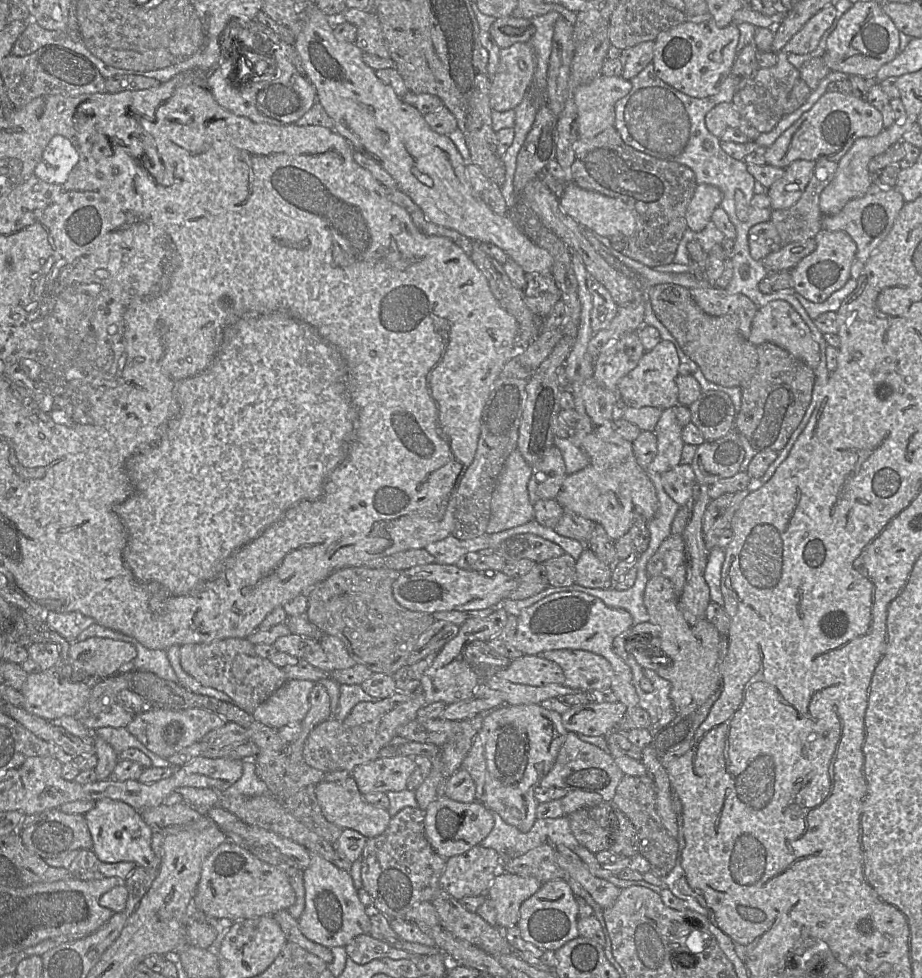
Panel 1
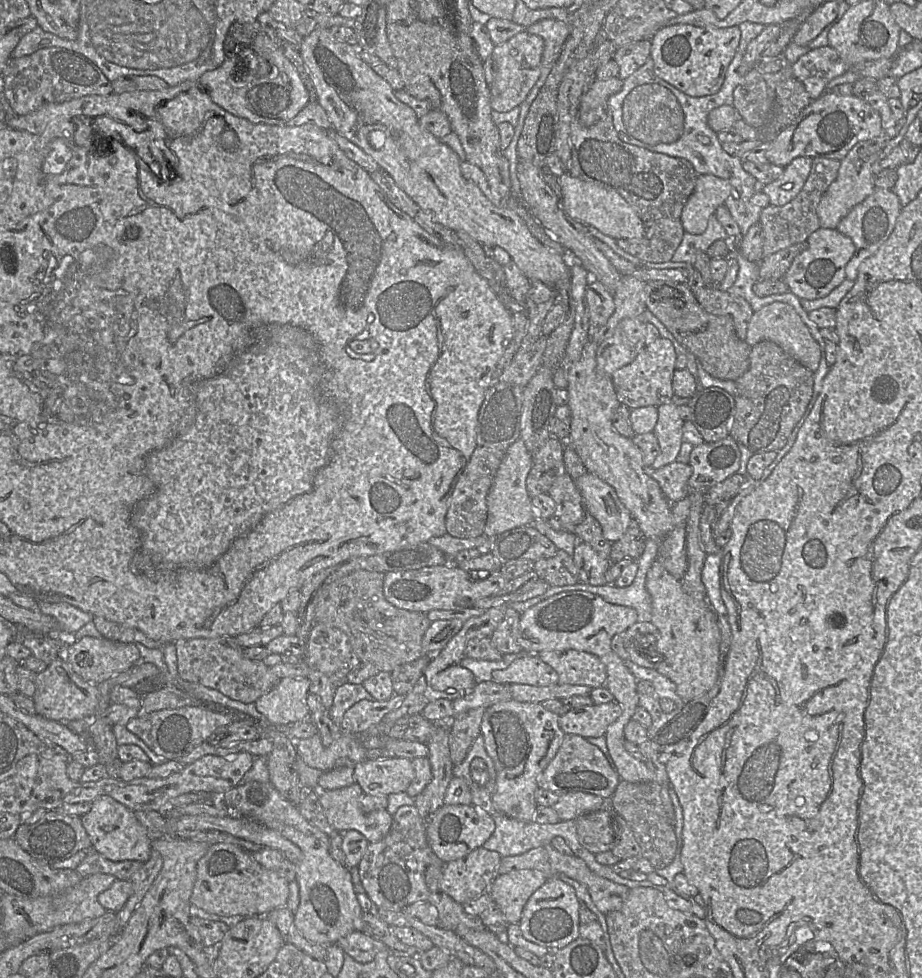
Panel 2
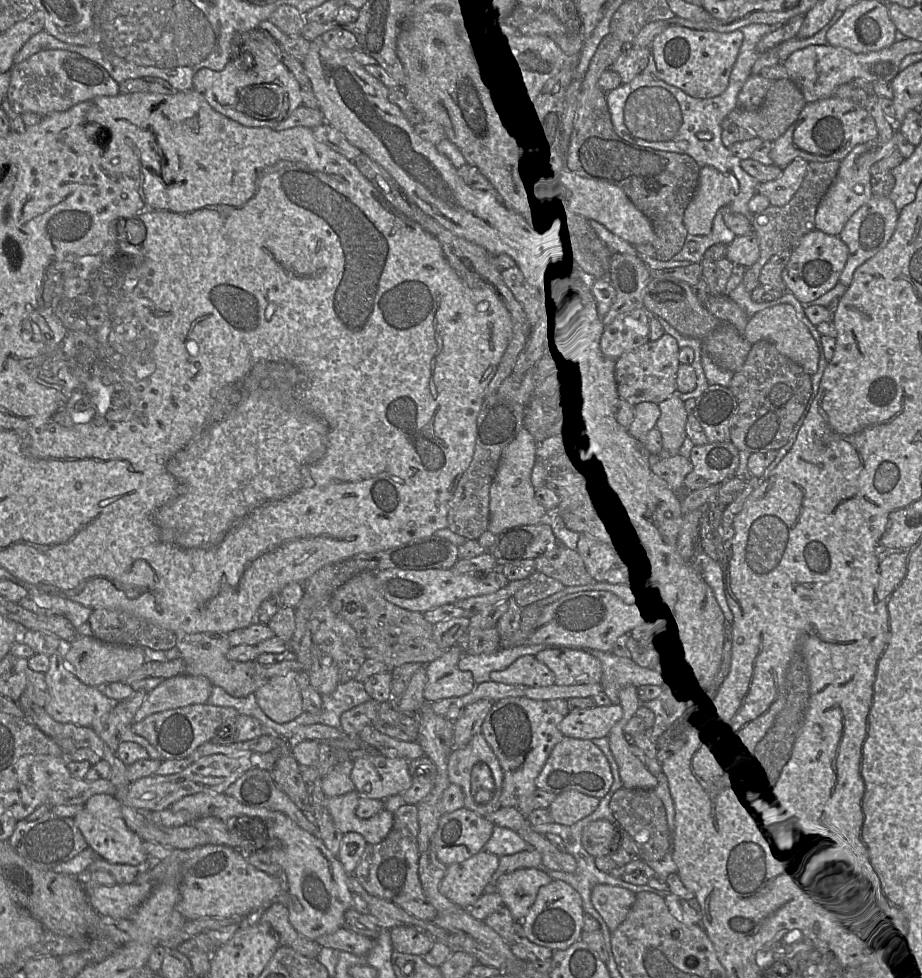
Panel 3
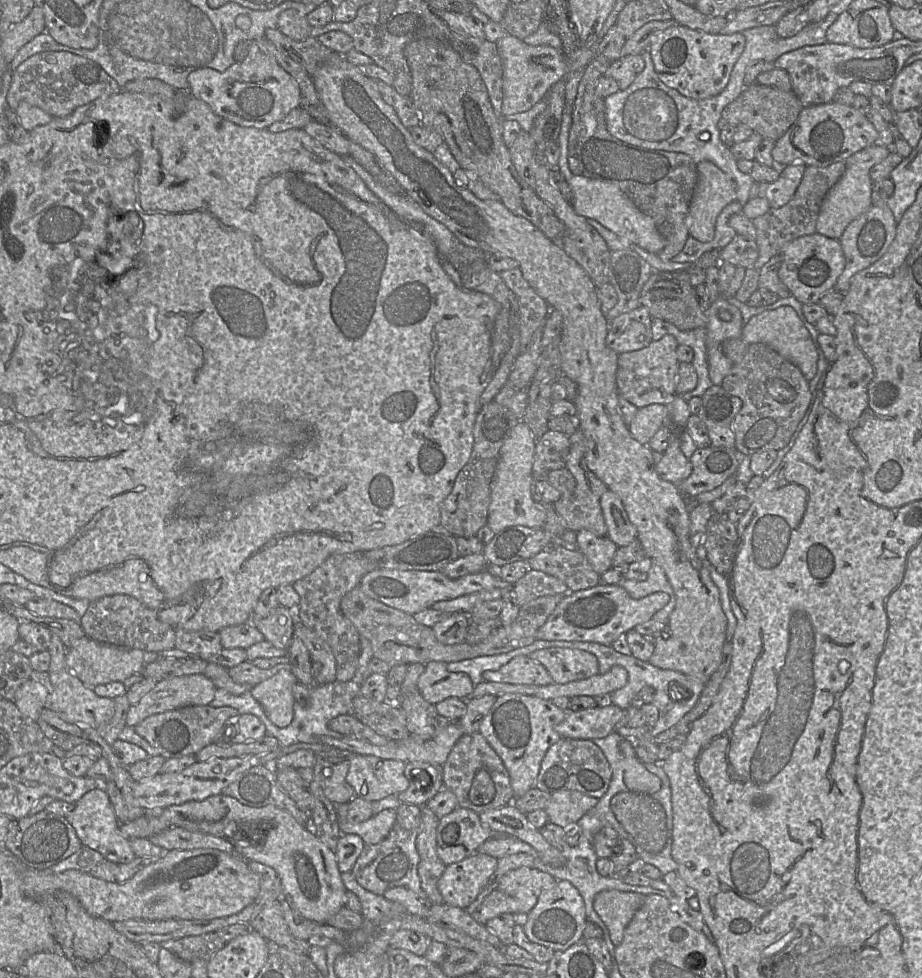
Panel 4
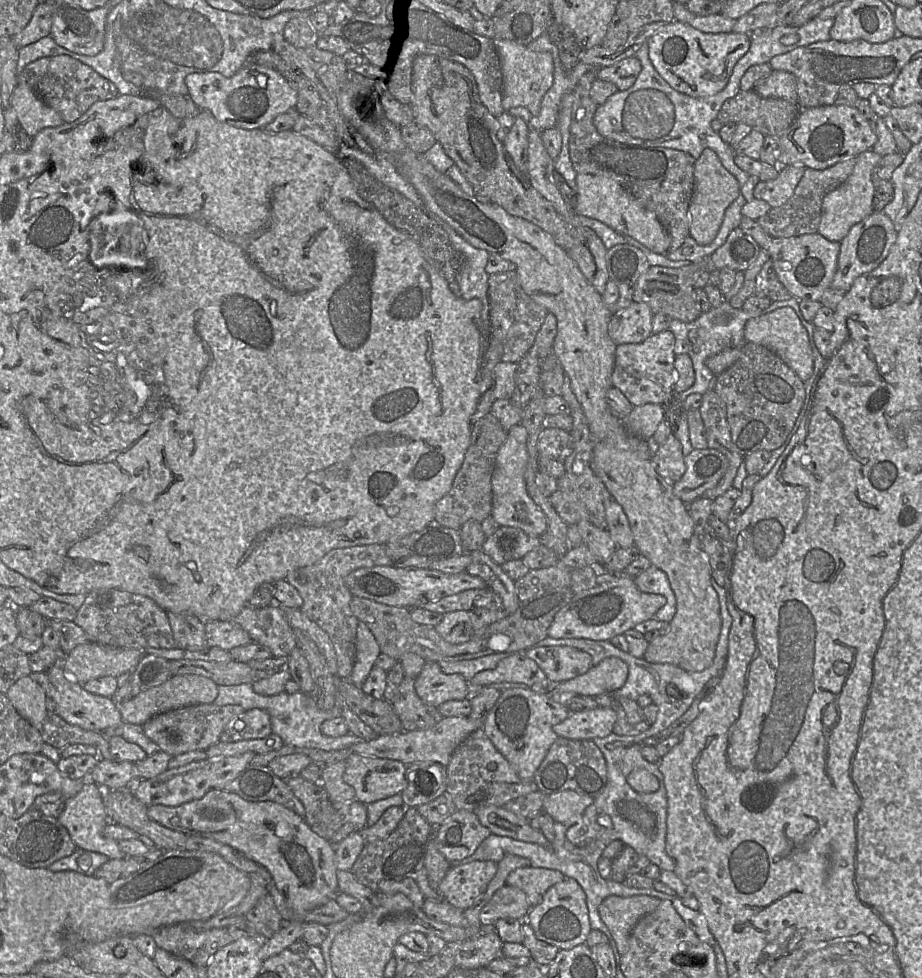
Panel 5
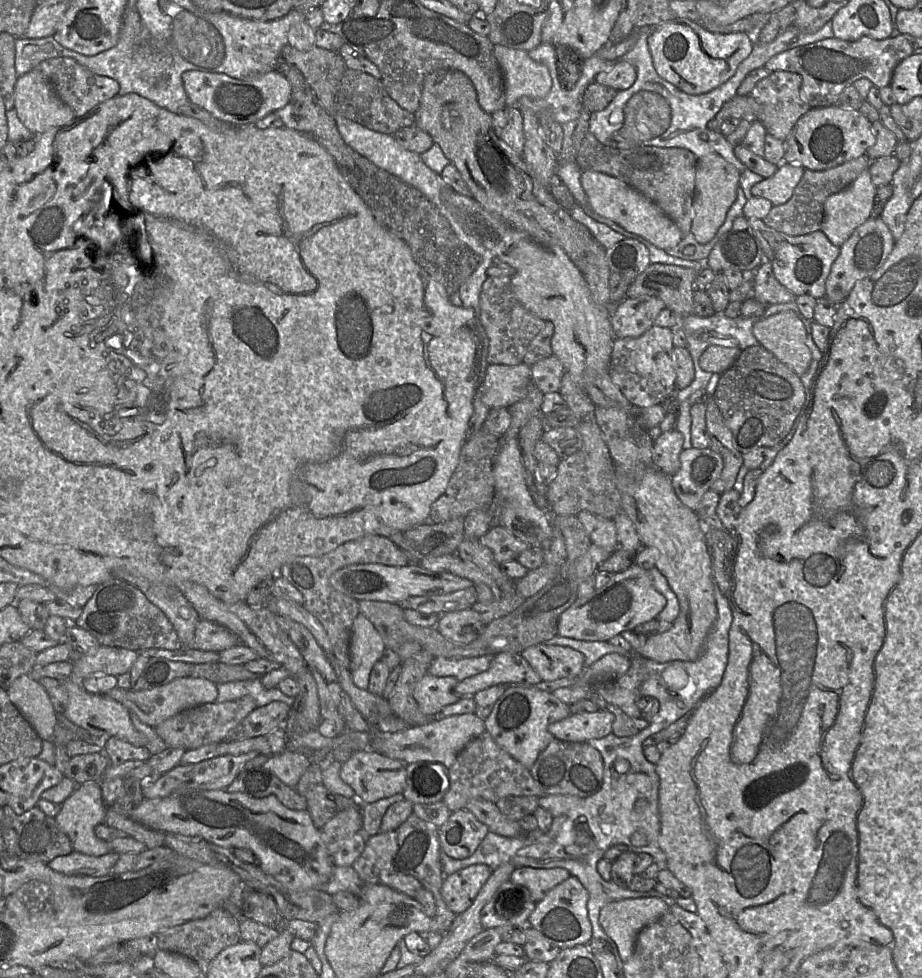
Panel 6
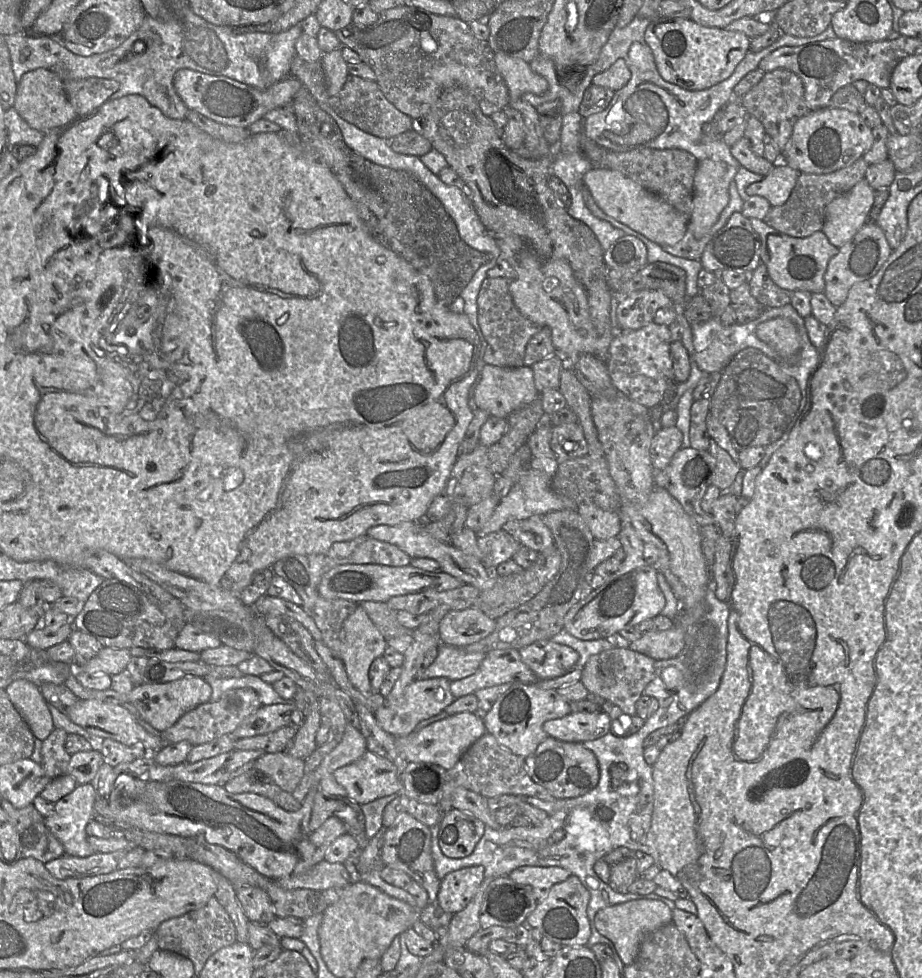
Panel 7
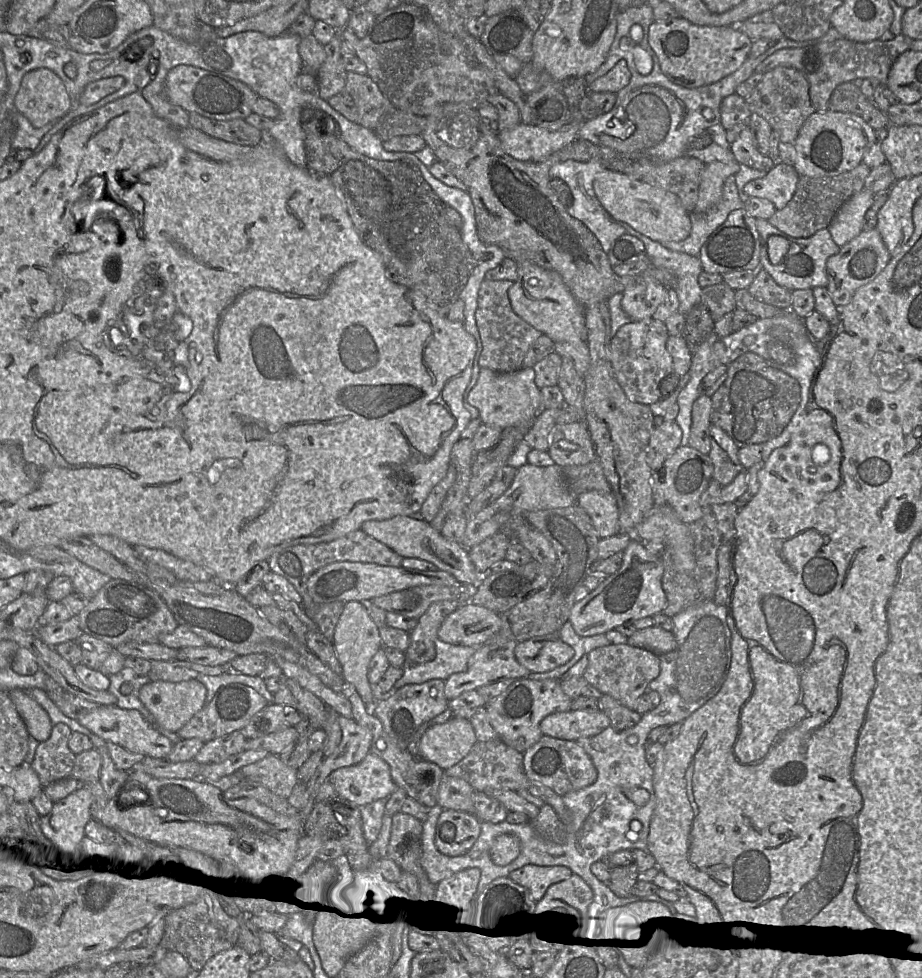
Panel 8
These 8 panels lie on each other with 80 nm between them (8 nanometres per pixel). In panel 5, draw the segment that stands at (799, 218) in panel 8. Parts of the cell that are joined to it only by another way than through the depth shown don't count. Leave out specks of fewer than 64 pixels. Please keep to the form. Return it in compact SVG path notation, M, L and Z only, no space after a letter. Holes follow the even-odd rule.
M853 157L822 170L805 168L805 172L791 198L779 207L771 207L765 215L756 221L765 232L777 238L788 238L818 232L824 197L849 177L855 163L856 157Z

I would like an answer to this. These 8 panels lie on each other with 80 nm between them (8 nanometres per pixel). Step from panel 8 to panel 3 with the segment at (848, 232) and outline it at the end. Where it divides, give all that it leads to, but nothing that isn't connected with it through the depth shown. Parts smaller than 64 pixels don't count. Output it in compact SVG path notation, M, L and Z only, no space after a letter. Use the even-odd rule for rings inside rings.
M895 133L890 140L875 139L855 146L840 161L837 176L816 212L815 227L828 235L839 236L850 217L872 197L870 167L896 148Z

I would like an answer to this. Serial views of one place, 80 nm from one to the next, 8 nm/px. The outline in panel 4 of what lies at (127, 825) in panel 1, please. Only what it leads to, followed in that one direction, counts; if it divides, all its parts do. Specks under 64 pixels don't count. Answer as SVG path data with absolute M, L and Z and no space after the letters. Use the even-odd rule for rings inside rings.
M99 787L84 794L65 818L75 829L82 845L99 852L105 860L116 864L124 864L136 858L129 839L123 837L120 833L120 823L115 815L108 794Z

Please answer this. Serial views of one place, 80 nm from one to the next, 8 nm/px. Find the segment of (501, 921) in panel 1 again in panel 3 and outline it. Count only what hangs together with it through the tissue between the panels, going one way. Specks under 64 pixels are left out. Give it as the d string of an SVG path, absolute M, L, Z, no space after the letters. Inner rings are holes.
M522 868L501 876L494 890L501 896L503 905L511 912L516 922L522 922L529 909L534 904L538 891L541 887L553 881L543 869Z

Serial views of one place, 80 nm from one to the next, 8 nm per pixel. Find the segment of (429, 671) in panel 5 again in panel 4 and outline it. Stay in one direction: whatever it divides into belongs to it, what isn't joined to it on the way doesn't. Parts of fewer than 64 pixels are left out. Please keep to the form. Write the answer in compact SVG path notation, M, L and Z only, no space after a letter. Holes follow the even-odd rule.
M436 661L425 664L425 670L417 682L422 697L433 705L451 697L470 698L474 687L468 674L450 672L447 663Z

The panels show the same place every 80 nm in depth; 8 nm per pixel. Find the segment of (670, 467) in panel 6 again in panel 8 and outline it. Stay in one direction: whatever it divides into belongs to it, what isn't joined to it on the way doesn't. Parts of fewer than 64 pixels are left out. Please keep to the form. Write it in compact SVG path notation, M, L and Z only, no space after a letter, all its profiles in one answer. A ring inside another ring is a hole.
M663 421L655 426L647 447L646 461L655 471L660 469L676 449L681 446L682 429L676 421Z

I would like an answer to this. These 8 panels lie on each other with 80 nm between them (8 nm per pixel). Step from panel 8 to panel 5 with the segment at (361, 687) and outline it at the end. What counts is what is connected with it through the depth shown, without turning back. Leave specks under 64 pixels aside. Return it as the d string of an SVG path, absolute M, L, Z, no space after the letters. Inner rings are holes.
M359 621L356 634L355 660L349 680L357 687L362 687L375 661L381 653L380 647L364 622Z

